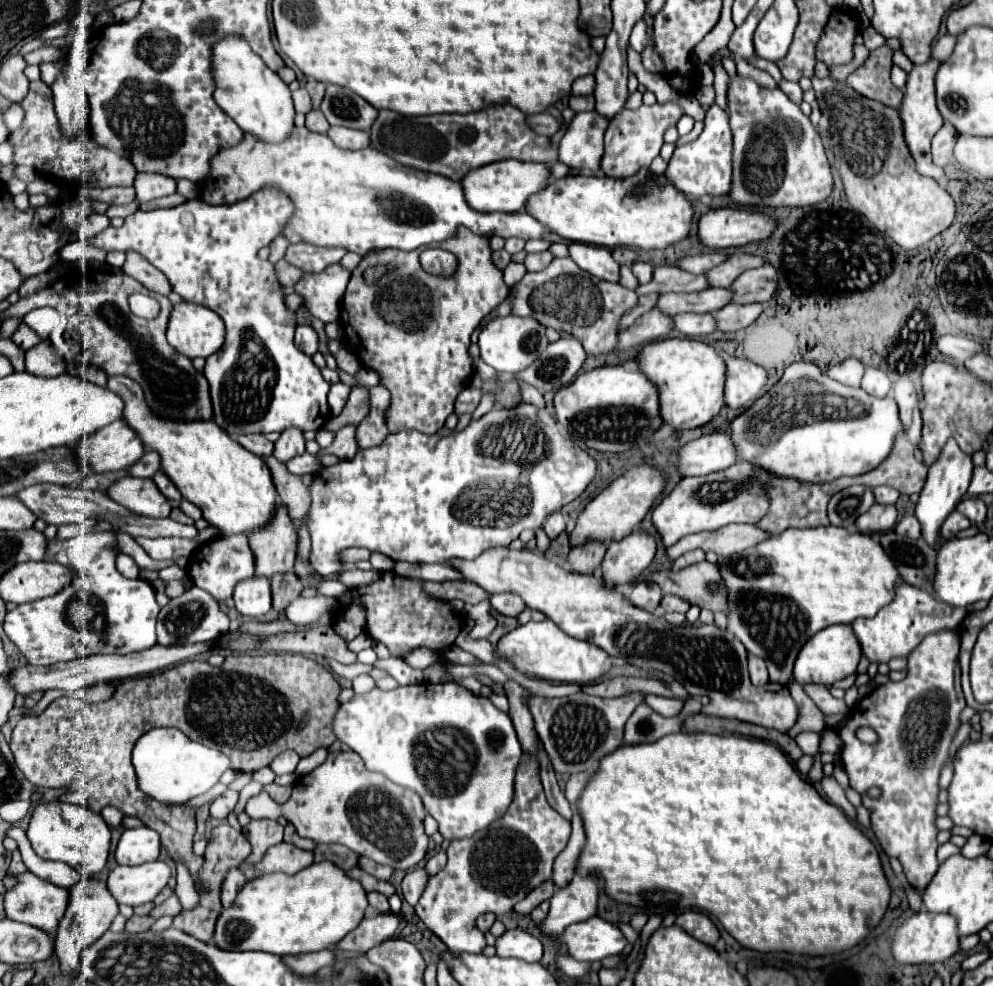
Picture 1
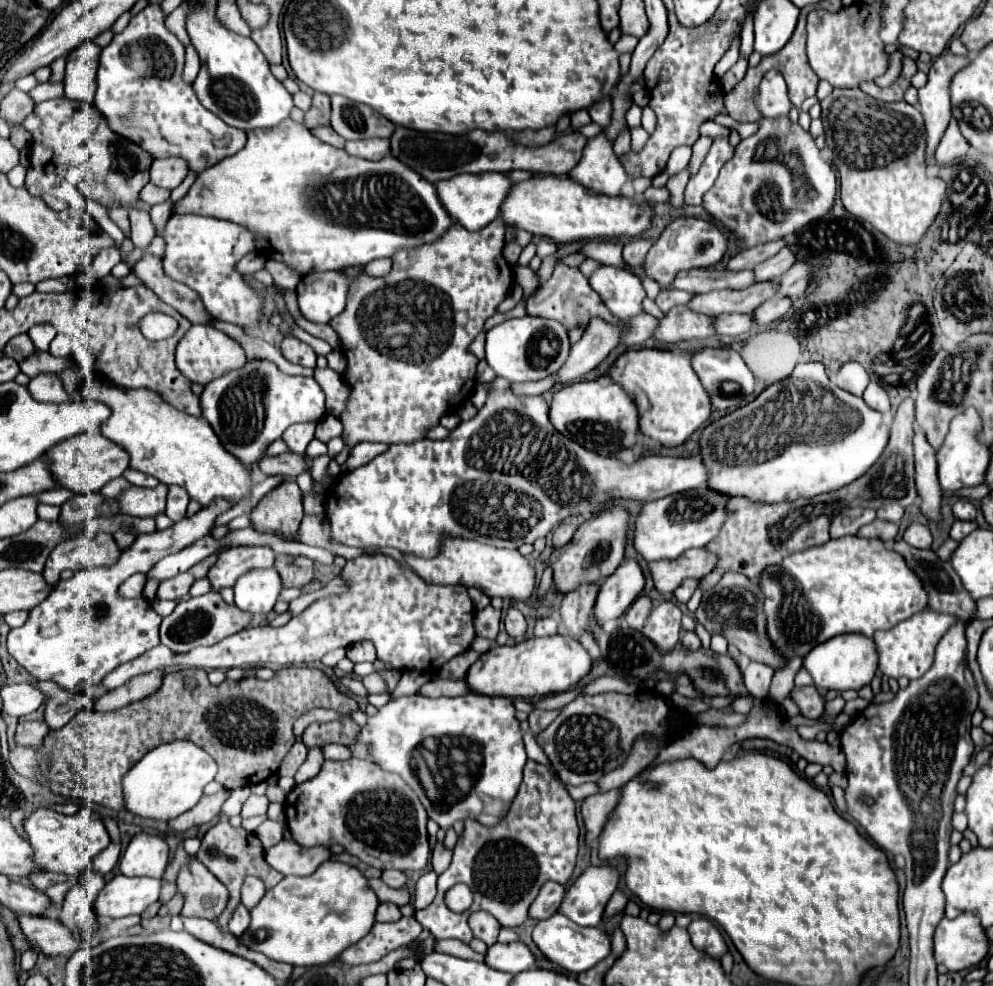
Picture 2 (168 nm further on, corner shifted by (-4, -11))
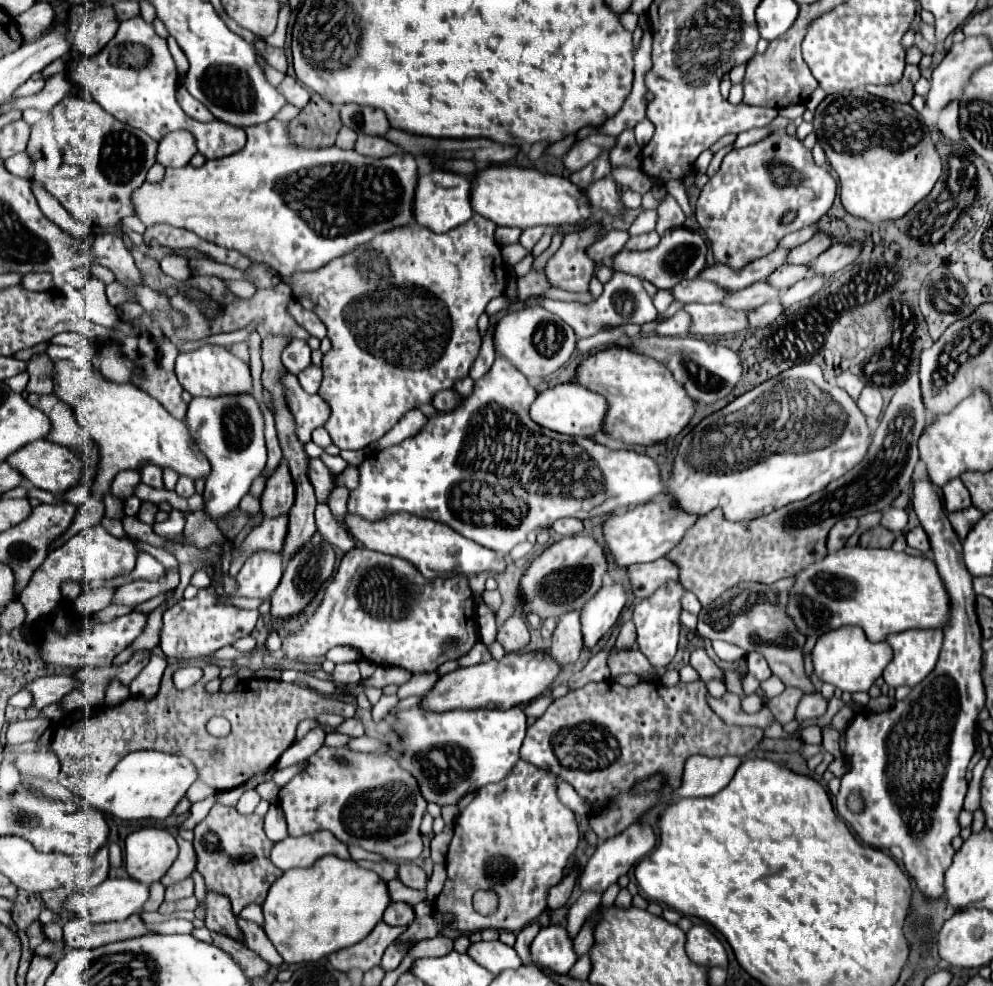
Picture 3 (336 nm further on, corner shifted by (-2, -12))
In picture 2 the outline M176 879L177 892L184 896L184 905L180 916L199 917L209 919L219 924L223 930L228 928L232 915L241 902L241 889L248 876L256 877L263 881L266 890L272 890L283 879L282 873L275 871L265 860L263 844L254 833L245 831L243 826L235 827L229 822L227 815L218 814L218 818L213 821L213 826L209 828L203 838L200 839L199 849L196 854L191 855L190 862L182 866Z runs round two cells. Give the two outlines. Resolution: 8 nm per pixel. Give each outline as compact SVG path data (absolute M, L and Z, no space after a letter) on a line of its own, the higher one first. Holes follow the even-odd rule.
M218 814L218 818L213 821L213 826L200 839L199 849L194 857L225 885L230 895L223 914L216 919L216 924L219 924L223 930L228 928L234 911L238 909L238 905L242 904L241 889L246 877L252 876L263 881L266 890L274 889L284 877L282 873L270 867L265 860L263 844L261 844L259 837L254 833L245 831L243 826L231 825L229 817L224 814Z
M191 855L190 862L182 866L178 873L177 892L184 896L180 916L216 922L229 902L230 895L225 885L194 855Z

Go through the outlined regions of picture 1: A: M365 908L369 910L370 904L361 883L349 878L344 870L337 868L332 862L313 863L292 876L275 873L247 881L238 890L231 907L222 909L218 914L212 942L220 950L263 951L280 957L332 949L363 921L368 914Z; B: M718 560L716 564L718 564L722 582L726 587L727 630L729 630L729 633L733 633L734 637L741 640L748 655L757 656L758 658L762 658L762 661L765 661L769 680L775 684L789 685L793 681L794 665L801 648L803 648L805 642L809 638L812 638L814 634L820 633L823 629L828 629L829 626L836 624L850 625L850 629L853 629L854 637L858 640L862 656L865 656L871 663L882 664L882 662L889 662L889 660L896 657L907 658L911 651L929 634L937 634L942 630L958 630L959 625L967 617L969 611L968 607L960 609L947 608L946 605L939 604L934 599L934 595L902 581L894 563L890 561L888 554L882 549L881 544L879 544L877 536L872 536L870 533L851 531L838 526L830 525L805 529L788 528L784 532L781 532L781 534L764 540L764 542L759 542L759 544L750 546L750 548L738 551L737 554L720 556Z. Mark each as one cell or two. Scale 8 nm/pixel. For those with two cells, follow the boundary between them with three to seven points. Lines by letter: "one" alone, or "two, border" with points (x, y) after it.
A: one
B: two, border (900, 579), (895, 584), (892, 599), (876, 614), (872, 617), (857, 617), (849, 624)

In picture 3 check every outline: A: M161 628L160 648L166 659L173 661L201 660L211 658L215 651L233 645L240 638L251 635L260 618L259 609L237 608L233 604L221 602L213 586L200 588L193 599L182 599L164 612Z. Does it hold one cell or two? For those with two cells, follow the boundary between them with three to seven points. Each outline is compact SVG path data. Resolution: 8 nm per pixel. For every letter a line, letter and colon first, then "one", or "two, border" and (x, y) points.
A: one

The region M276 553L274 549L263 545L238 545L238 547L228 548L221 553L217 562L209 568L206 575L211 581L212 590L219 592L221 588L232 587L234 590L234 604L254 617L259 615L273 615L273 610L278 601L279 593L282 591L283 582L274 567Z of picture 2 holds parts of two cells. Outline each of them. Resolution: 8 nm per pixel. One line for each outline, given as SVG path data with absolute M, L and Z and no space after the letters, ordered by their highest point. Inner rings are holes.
M238 545L221 553L217 562L209 568L206 575L211 581L212 590L233 587L237 578L250 569L269 568L275 563L274 549L263 545Z
M276 567L250 569L237 578L234 604L254 617L273 615L283 582Z

